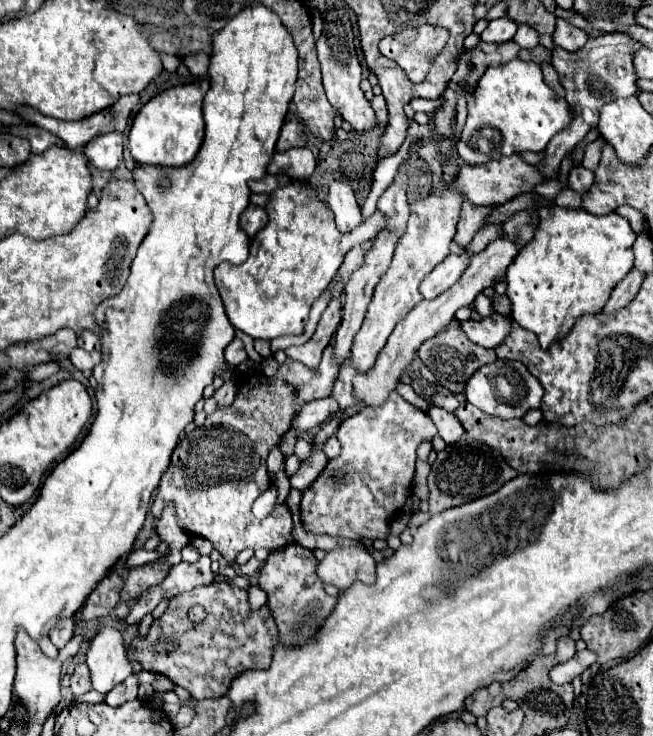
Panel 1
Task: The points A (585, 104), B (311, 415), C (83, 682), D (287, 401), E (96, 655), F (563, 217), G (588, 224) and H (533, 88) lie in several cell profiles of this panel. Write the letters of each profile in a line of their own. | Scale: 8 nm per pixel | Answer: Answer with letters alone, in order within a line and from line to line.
A
B
C
D
E
F G
H

